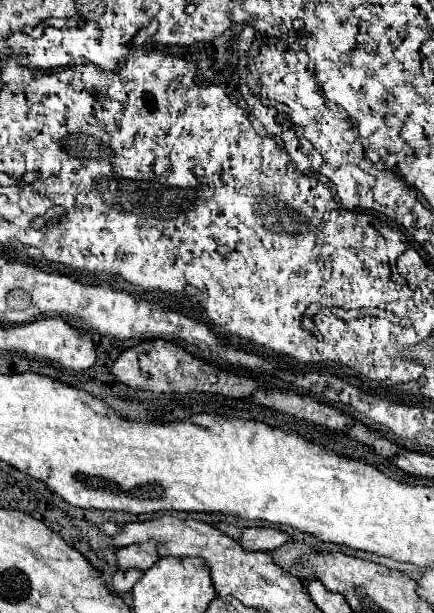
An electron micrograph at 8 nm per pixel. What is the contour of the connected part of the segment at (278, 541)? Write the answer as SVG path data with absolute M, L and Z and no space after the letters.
M248 527L240 539L240 545L248 551L274 551L290 541L290 535L272 527Z

